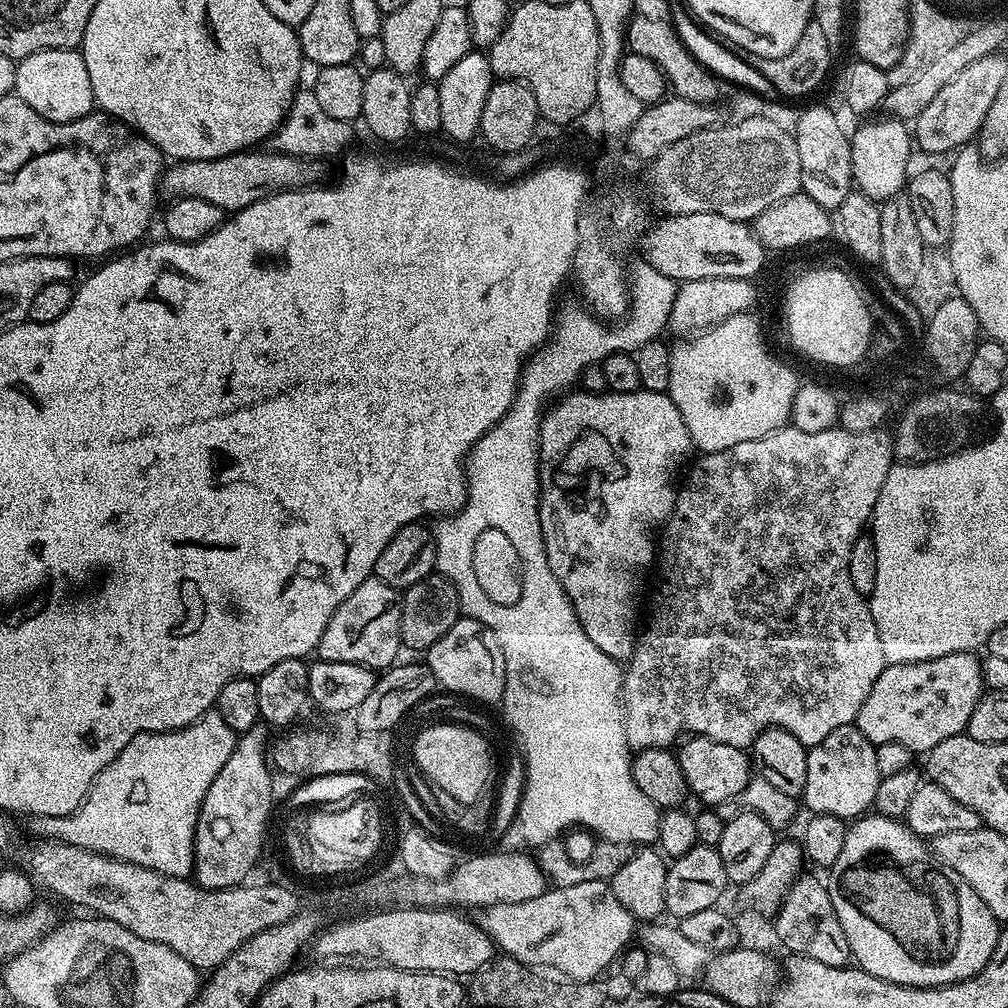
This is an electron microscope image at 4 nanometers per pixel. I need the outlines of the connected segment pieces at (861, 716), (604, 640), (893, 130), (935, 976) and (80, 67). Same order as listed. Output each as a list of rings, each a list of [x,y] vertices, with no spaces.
[[[955,652],[913,664],[888,664],[882,674],[878,674],[878,682],[874,682],[866,702],[862,702],[862,710],[858,710],[854,724],[874,745],[898,742],[913,754],[927,754],[934,746],[938,746],[938,742],[959,736],[967,729],[970,714],[974,714],[974,706],[985,688],[981,657],[970,652]]]
[[[572,390],[559,402],[553,403],[547,409],[540,430],[540,511],[538,521],[542,526],[544,535],[544,549],[550,562],[550,570],[554,570],[554,578],[562,586],[562,590],[568,596],[572,608],[576,611],[576,617],[580,619],[582,630],[586,630],[586,638],[602,650],[610,659],[617,662],[627,662],[632,659],[632,653],[636,651],[636,638],[638,635],[638,624],[636,628],[636,611],[640,608],[640,591],[644,588],[644,579],[648,576],[648,567],[653,567],[658,556],[658,540],[652,532],[659,533],[663,525],[668,523],[672,512],[676,508],[677,489],[672,489],[672,483],[676,475],[685,467],[684,459],[688,451],[693,451],[694,445],[686,422],[674,406],[672,397],[662,392],[609,392],[601,390],[595,396],[592,392],[576,392]]]
[[[895,118],[872,120],[864,124],[855,133],[851,133],[852,142],[852,178],[855,187],[870,199],[883,202],[892,196],[901,195],[910,179],[908,159],[914,153],[914,140],[905,121]]]
[[[879,814],[859,817],[849,827],[842,854],[827,874],[830,902],[842,922],[846,942],[850,942],[852,960],[878,978],[919,988],[956,984],[978,974],[996,948],[1001,925],[990,914],[988,904],[970,890],[962,874],[954,874],[932,855],[929,845],[912,833],[903,819]]]
[[[51,48],[45,52],[35,52],[16,66],[15,95],[26,106],[30,106],[42,118],[65,124],[77,120],[93,111],[90,74],[86,74],[86,62],[79,51],[70,48]]]

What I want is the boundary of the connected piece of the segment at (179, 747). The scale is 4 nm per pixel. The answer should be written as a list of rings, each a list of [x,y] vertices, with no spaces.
[[[215,710],[205,712],[193,724],[172,732],[140,732],[117,754],[110,766],[96,775],[96,781],[71,816],[42,816],[35,821],[37,837],[62,840],[70,846],[82,846],[114,860],[129,860],[167,876],[191,877],[200,803],[214,778],[218,778],[222,766],[226,766],[237,739],[237,733],[222,722],[222,714]]]

